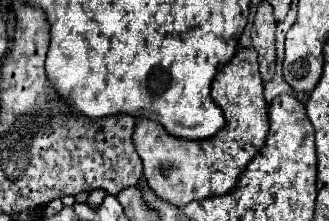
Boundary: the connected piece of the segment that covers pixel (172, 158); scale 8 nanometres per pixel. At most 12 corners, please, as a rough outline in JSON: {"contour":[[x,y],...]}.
{"contour":[[257,52],[213,80],[225,128],[175,138],[149,118],[133,142],[171,204],[229,192],[265,144]]}

